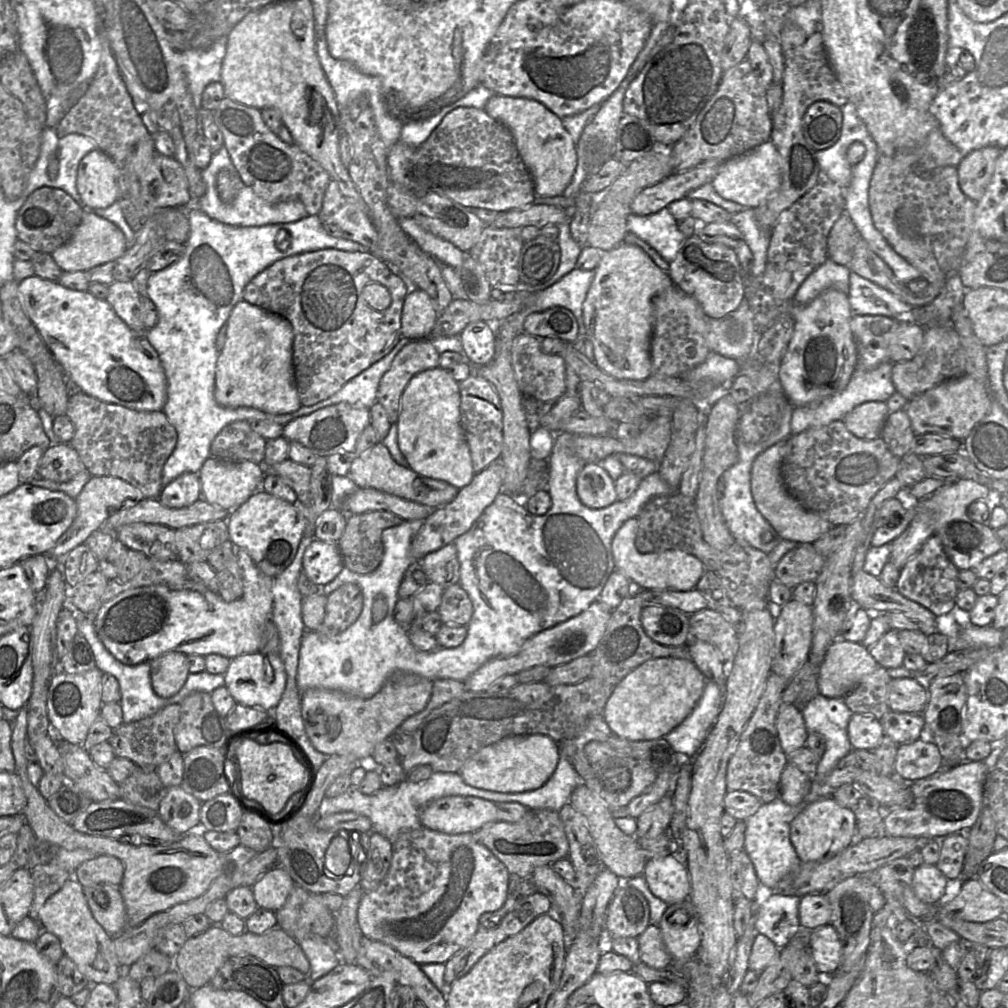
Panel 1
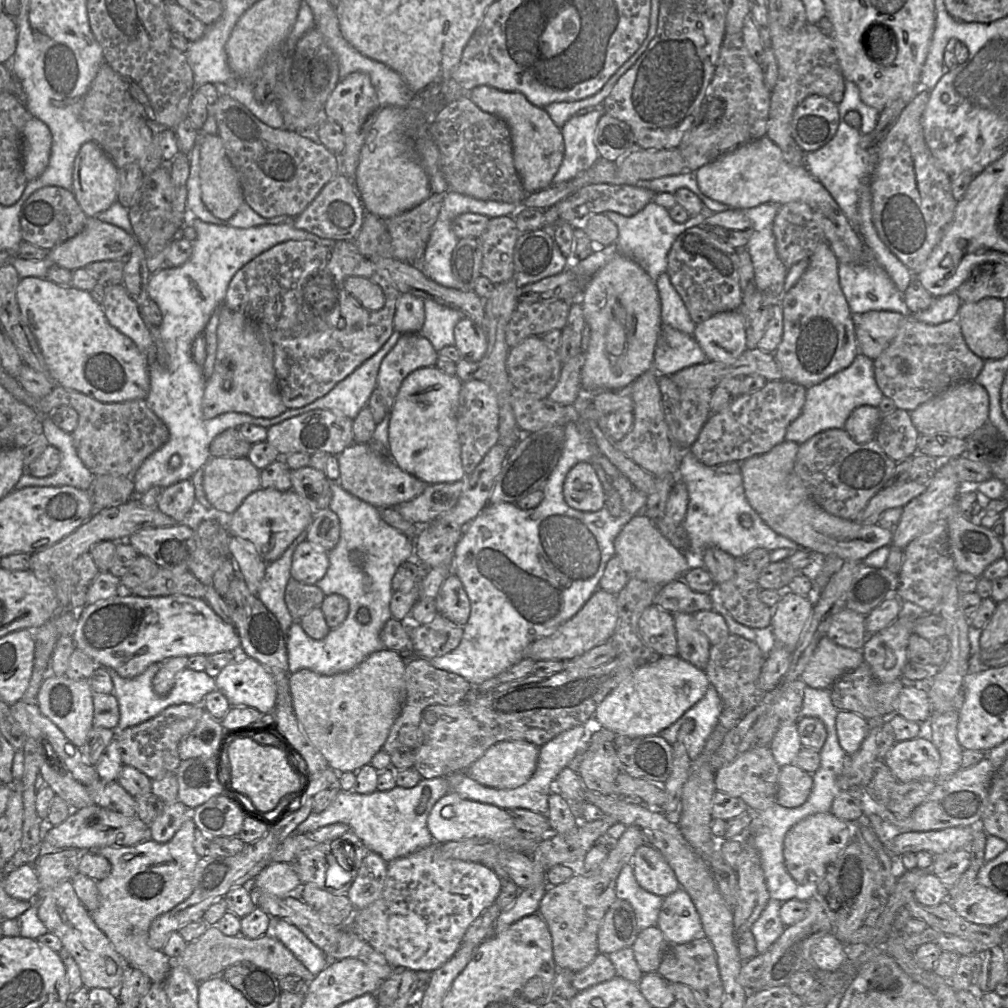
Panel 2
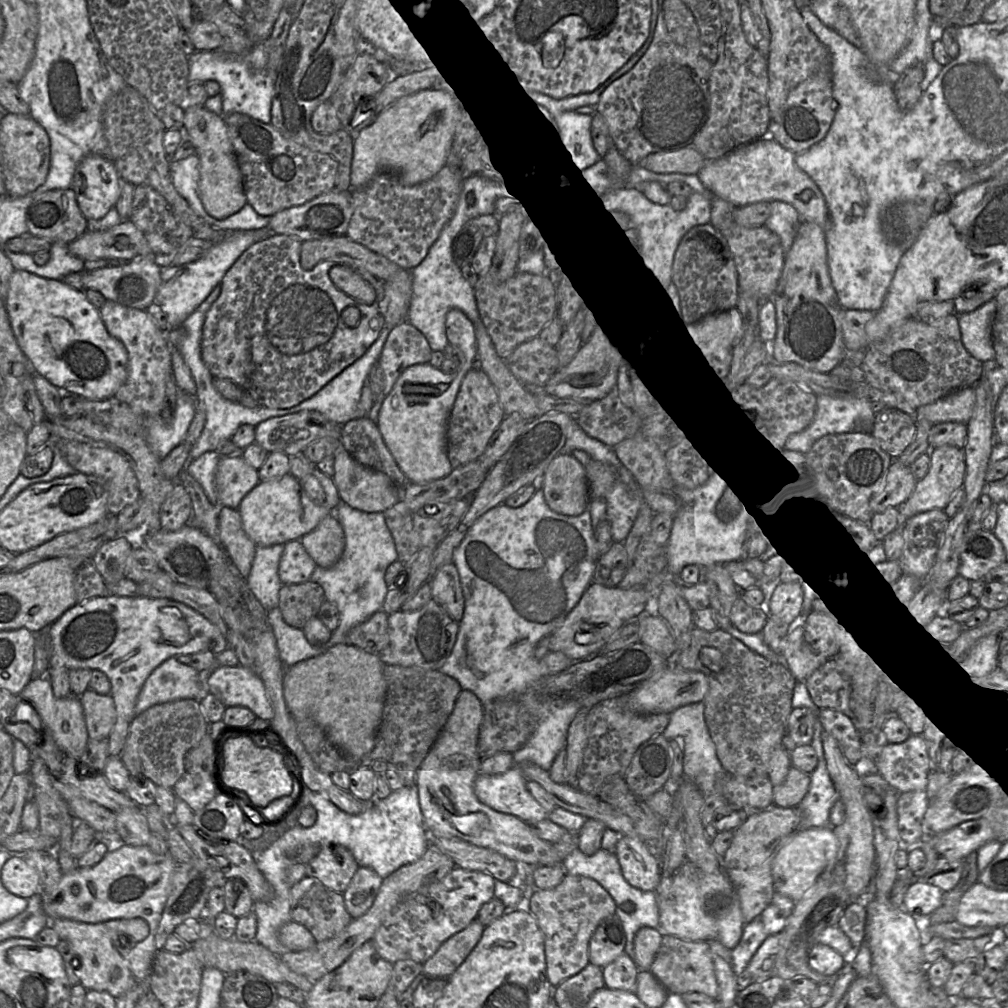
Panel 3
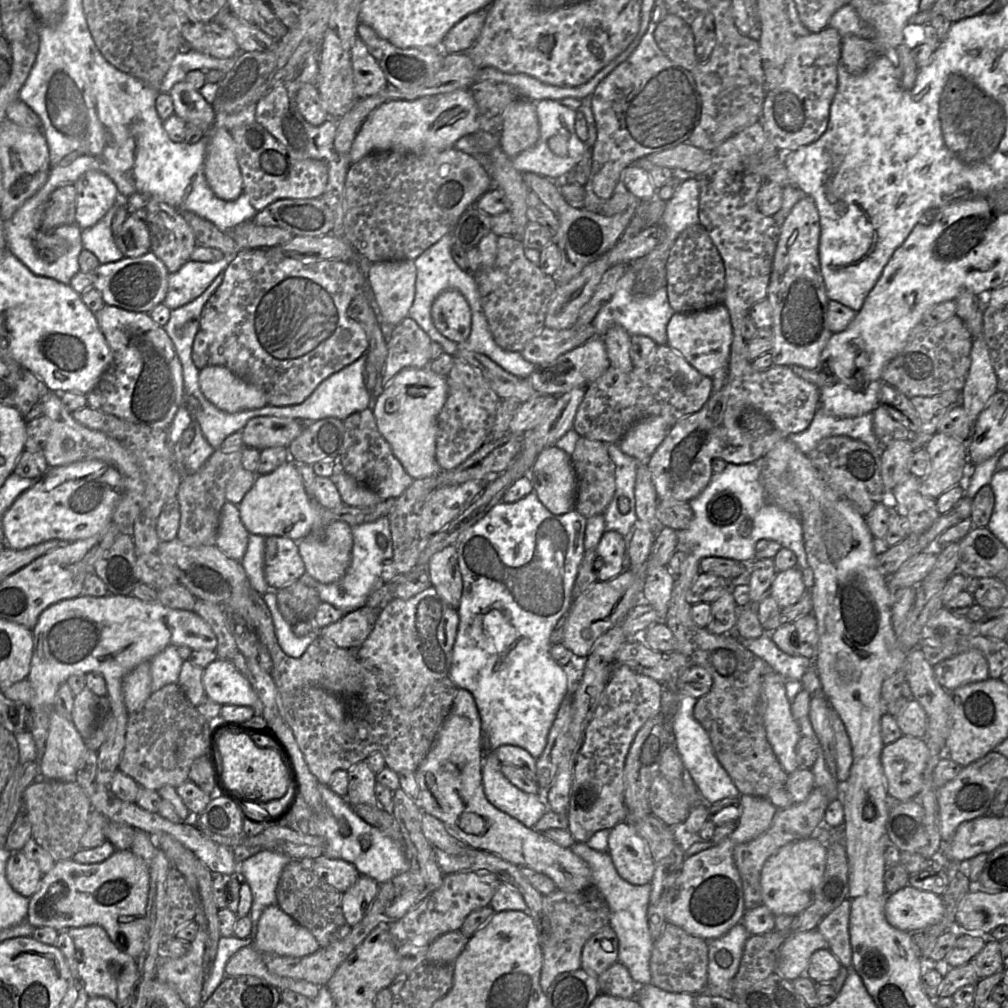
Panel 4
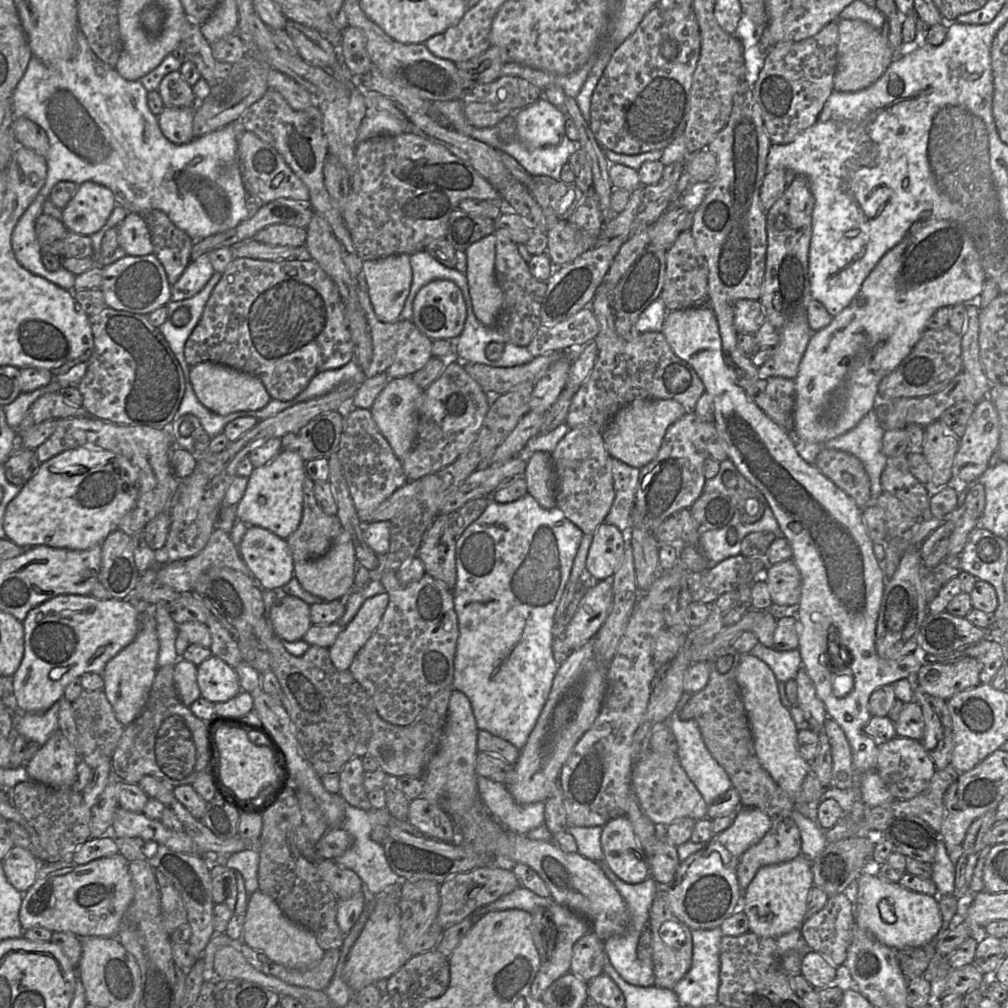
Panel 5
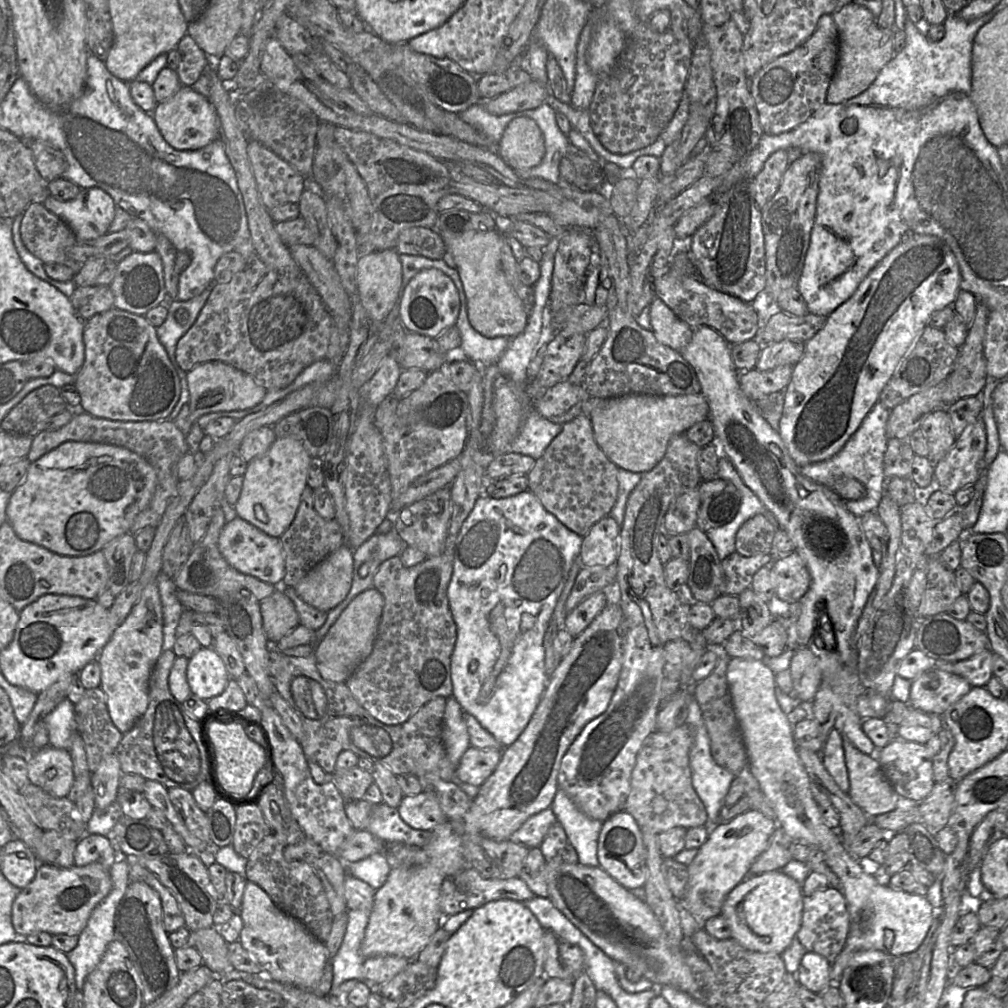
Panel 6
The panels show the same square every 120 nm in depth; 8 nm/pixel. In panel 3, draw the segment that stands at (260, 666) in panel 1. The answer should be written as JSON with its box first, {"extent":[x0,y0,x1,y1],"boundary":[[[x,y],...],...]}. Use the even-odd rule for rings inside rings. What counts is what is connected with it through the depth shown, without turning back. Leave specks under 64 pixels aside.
{"extent":[207,664,274,720],"boundary":[[[239,664],[218,667],[207,673],[207,686],[226,707],[246,707],[263,720],[274,717],[262,679],[249,668]]]}

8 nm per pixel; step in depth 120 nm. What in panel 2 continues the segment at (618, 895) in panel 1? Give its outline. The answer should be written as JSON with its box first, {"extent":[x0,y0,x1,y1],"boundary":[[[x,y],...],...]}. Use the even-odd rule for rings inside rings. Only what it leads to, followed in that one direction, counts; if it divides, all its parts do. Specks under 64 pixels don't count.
{"extent":[598,898,639,955],"boundary":[[[617,898],[608,909],[598,932],[599,953],[610,955],[632,947],[639,934],[632,905]]]}

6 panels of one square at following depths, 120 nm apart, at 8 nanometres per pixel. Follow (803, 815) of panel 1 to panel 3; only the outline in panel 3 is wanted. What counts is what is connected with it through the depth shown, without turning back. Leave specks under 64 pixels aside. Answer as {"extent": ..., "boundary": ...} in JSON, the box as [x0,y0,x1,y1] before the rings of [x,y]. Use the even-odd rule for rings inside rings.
{"extent":[771,826,838,902],"boundary":[[[831,826],[799,829],[777,850],[771,871],[774,891],[798,902],[818,881],[825,871],[830,871],[838,851],[838,840]]]}

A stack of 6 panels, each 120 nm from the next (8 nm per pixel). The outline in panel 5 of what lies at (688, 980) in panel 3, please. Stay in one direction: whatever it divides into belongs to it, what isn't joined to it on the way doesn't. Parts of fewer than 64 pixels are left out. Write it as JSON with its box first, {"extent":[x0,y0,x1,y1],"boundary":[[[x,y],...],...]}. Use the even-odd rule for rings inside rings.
{"extent":[649,885,692,989],"boundary":[[[658,885],[649,912],[649,928],[652,937],[655,985],[672,989],[684,978],[692,965],[692,929],[679,920],[670,910],[667,888]]]}

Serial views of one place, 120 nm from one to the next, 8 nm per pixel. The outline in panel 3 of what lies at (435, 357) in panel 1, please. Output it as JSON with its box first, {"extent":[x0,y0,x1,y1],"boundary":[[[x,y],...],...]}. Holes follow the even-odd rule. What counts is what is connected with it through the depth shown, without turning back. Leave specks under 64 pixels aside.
{"extent":[379,320,432,397],"boundary":[[[407,320],[393,327],[379,364],[384,374],[385,397],[392,391],[399,376],[410,366],[429,363],[432,349],[425,335]]]}

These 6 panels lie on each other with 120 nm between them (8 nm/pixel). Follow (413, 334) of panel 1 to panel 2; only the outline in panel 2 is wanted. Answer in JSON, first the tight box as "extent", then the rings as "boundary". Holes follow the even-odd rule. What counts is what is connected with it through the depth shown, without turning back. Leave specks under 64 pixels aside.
{"extent":[394,294,425,333],"boundary":[[[400,294],[394,315],[394,330],[404,333],[419,333],[425,321],[424,299],[410,294]]]}

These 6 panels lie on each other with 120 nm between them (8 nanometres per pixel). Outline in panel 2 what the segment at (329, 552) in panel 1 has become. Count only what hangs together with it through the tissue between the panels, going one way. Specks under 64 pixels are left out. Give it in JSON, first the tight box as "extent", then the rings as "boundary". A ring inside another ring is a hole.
{"extent":[291,541,328,584],"boundary":[[[303,541],[292,555],[291,578],[305,584],[316,584],[325,576],[328,567],[328,552]]]}

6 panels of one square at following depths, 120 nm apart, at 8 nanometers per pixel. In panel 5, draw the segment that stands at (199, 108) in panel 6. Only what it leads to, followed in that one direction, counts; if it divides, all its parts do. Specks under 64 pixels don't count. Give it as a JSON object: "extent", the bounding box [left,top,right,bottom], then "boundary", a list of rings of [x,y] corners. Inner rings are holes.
{"extent":[158,106,195,145],"boundary":[[[165,106],[158,116],[158,123],[163,135],[172,143],[181,145],[195,139],[193,118],[195,107]]]}

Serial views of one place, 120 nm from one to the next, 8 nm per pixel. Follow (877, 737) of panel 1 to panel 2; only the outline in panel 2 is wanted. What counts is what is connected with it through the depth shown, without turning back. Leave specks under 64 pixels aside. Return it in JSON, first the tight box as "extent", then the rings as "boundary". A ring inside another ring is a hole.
{"extent":[836,711,869,756],"boundary":[[[839,711],[836,716],[839,744],[848,756],[853,756],[859,750],[868,729],[869,721],[857,713]]]}

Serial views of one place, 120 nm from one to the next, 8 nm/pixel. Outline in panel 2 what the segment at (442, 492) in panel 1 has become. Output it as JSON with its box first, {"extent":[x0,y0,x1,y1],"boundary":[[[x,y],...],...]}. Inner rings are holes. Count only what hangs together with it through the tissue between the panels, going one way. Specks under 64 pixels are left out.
{"extent":[337,442,428,509],"boundary":[[[353,442],[337,456],[337,459],[340,471],[337,482],[341,485],[341,487],[353,496],[375,506],[378,509],[398,506],[412,500],[413,498],[419,496],[428,486],[426,482],[400,469],[390,456],[383,455],[379,451],[373,449],[370,446],[370,443],[358,444]]]}

